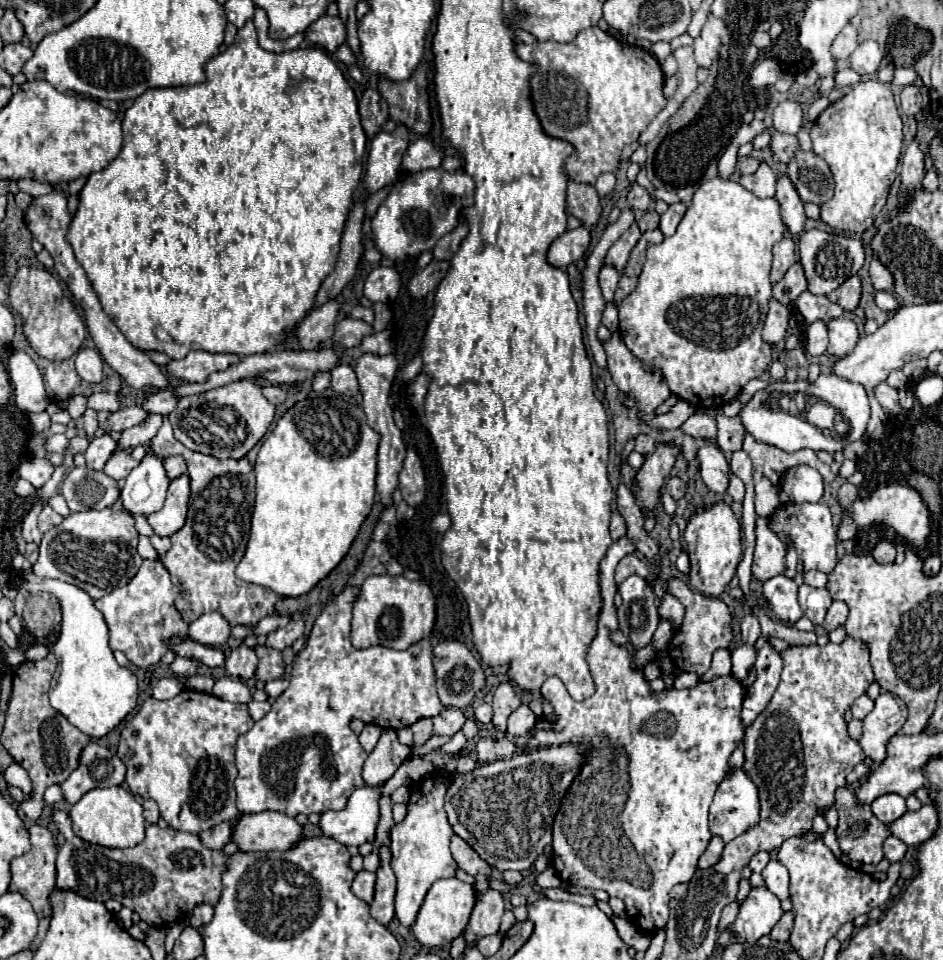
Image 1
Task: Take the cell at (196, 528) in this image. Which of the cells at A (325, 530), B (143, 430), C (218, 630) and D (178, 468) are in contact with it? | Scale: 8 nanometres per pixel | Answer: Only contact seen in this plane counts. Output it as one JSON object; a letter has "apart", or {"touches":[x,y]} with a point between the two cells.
{"A":{"touches":[247,542]},"B":{"touches":[156,433]},"C":{"touches":[211,612]},"D":{"touches":[181,457]}}

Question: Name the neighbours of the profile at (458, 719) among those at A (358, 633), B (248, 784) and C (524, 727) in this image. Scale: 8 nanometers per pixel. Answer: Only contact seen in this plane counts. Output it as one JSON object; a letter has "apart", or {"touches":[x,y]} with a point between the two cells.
{"A":"apart","B":{"touches":[438,713]},"C":"apart"}

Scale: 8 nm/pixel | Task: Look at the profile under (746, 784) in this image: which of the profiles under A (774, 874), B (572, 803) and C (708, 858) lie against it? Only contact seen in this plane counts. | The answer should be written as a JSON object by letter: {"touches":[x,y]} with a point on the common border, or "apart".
{"A":"apart","B":{"touches":[712,801]},"C":{"touches":[719,837]}}

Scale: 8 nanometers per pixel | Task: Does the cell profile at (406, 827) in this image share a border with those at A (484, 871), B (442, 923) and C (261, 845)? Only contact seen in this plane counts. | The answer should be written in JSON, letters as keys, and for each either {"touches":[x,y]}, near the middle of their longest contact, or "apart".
{"A":{"touches":[451,852]},"B":{"touches":[425,896]},"C":"apart"}

